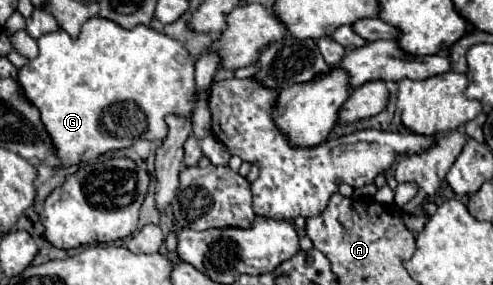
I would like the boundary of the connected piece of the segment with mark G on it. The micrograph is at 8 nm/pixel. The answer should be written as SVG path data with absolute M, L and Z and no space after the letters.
M89 18L83 28L81 28L81 34L77 40L71 40L67 32L63 30L55 30L55 32L49 32L45 36L41 36L37 40L39 44L39 56L29 60L29 64L25 64L23 68L19 68L17 72L17 80L25 92L25 96L39 108L41 112L41 120L47 128L47 132L51 134L53 138L53 144L55 144L55 150L57 150L57 156L63 160L63 166L69 166L69 164L79 164L79 162L87 162L87 160L93 160L109 150L119 150L119 148L127 148L127 146L133 146L137 140L145 138L145 140L163 140L167 136L167 124L165 124L165 116L167 114L179 114L179 116L187 116L191 114L191 110L195 108L195 80L193 80L193 60L189 56L189 52L183 48L183 44L179 44L177 40L169 38L167 34L161 34L157 30L153 30L151 26L137 26L133 30L127 30L123 26L119 26L117 22L113 20L107 20L107 18Z

